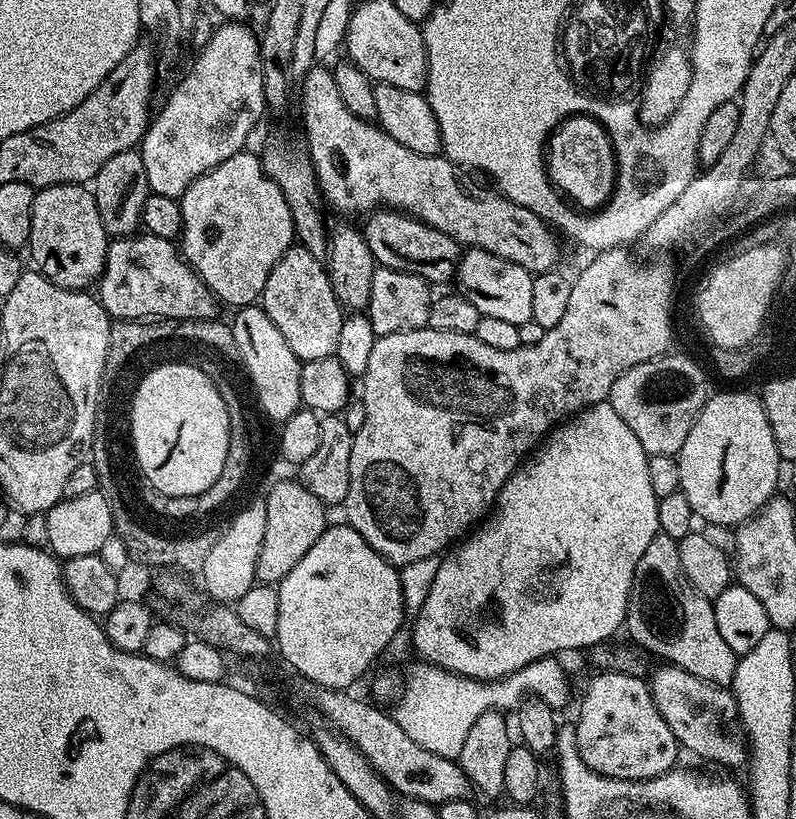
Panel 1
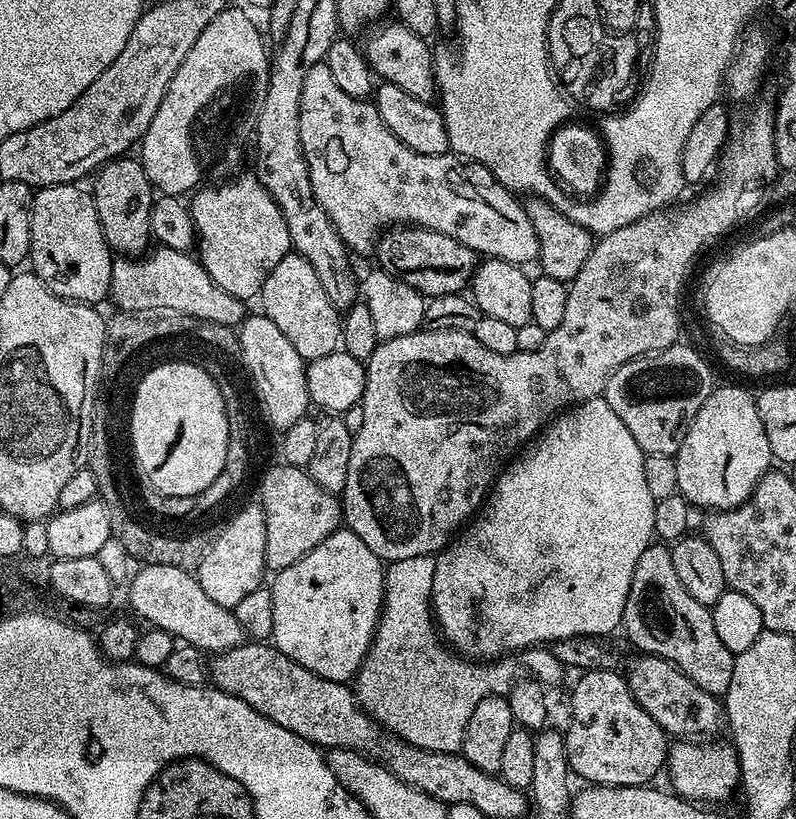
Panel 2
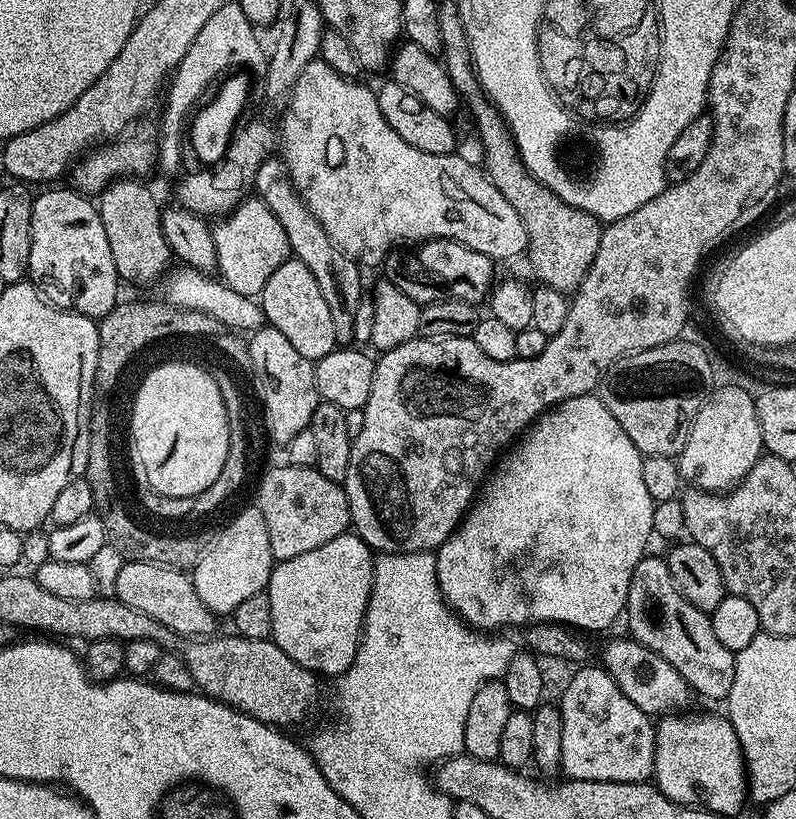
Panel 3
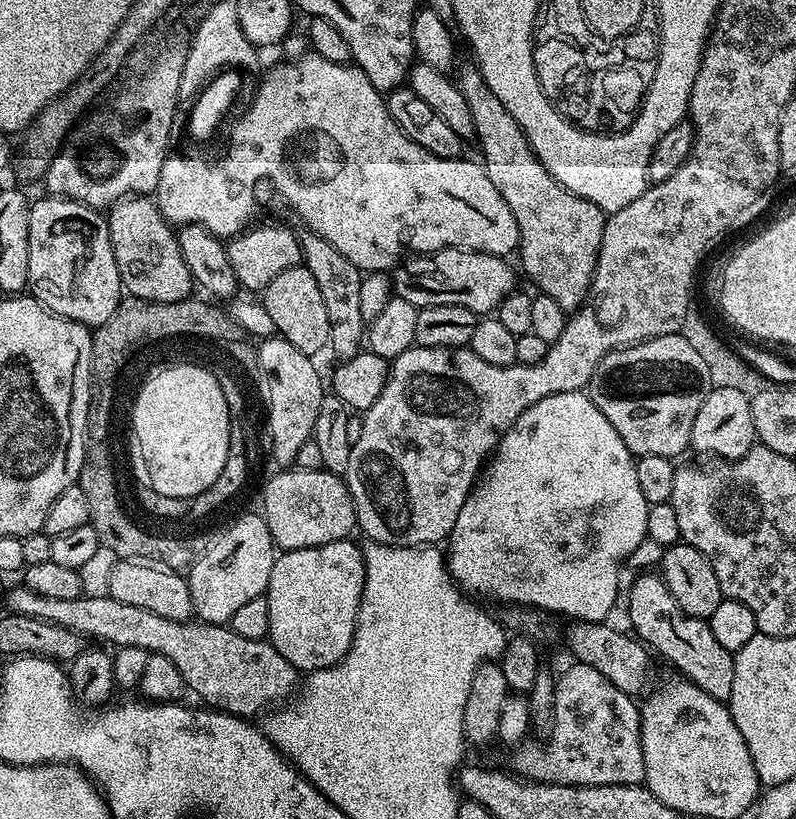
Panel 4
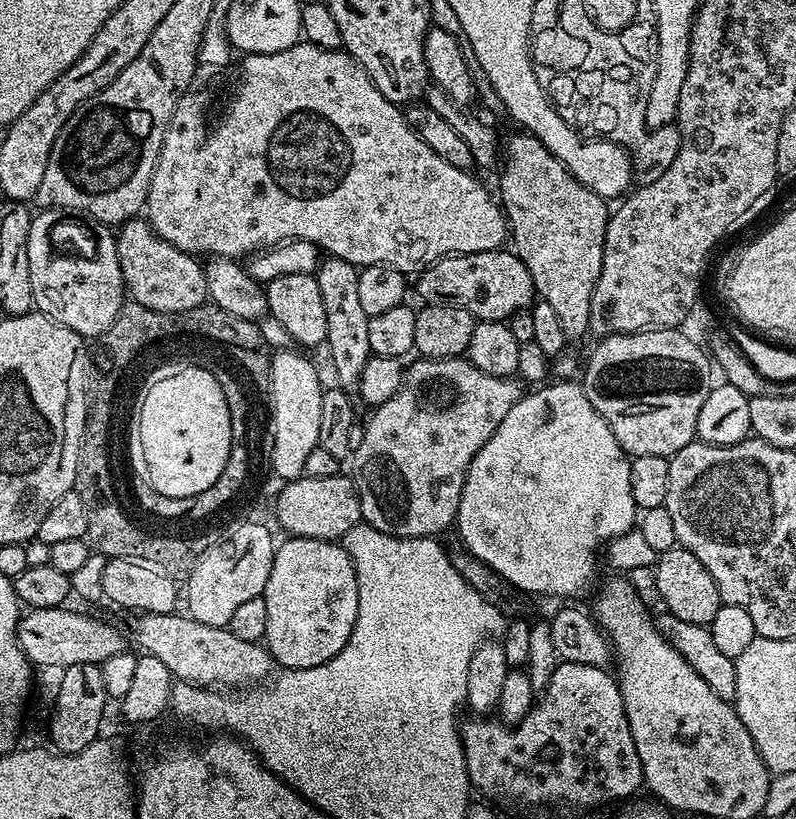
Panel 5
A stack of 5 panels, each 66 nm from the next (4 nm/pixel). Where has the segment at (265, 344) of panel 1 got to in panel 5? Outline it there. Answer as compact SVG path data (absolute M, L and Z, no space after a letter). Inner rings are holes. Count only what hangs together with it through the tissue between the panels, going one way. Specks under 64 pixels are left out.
M296 350L277 351L270 361L271 413L276 430L276 449L270 452L270 459L281 481L287 482L304 475L306 458L310 458L310 450L319 445L318 422L322 418L324 388L315 366Z

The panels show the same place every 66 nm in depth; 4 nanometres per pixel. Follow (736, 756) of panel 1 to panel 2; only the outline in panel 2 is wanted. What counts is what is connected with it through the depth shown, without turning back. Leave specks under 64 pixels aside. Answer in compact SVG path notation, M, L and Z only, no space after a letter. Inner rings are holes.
M640 654L637 657L628 664L628 685L642 710L662 726L665 734L672 738L712 738L719 728L725 727L723 703L702 690L702 686L694 683L681 668L675 668L660 656Z

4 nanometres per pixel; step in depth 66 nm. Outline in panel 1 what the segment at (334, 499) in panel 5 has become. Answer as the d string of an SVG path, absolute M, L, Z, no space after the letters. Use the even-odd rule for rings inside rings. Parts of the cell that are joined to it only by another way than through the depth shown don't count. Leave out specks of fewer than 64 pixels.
M296 478L277 479L274 488L268 490L265 506L266 534L262 534L262 550L258 550L256 578L261 584L276 586L294 566L298 566L298 562L302 562L306 550L310 550L310 546L314 546L314 542L318 542L324 533L326 506Z

